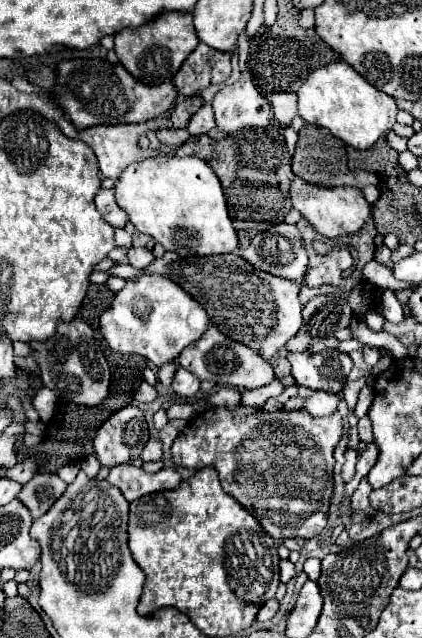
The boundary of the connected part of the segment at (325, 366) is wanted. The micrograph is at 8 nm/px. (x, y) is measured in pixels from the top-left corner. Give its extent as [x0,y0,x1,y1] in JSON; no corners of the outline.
[289,353,353,393]

